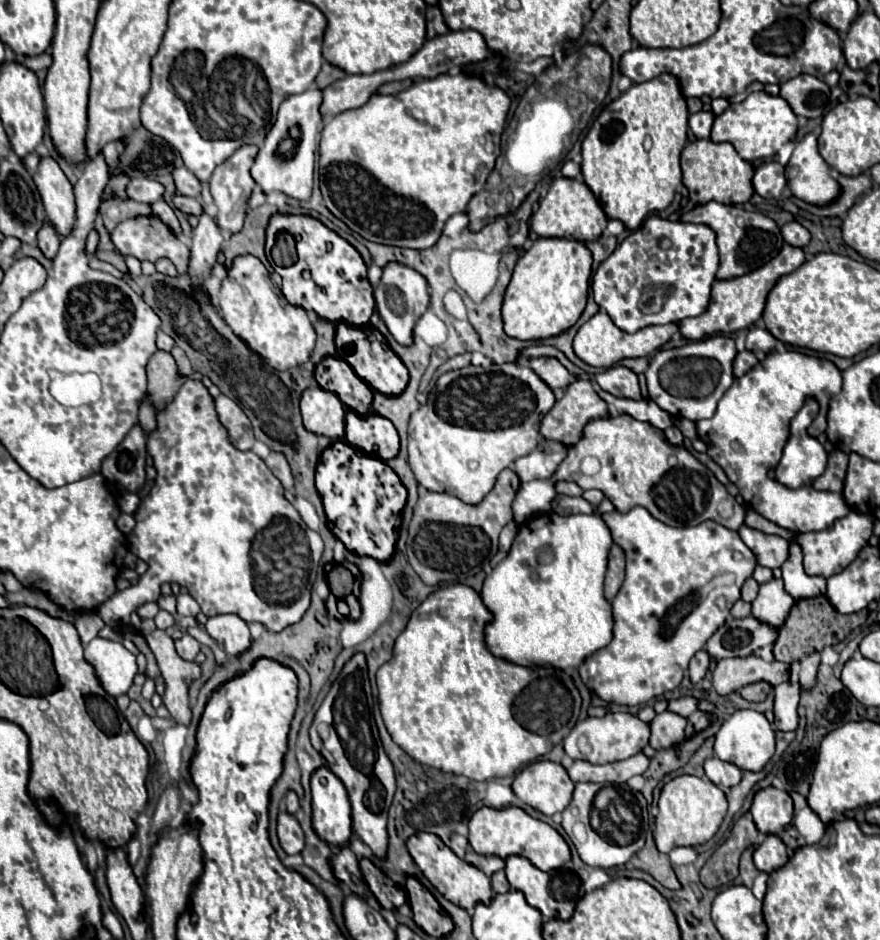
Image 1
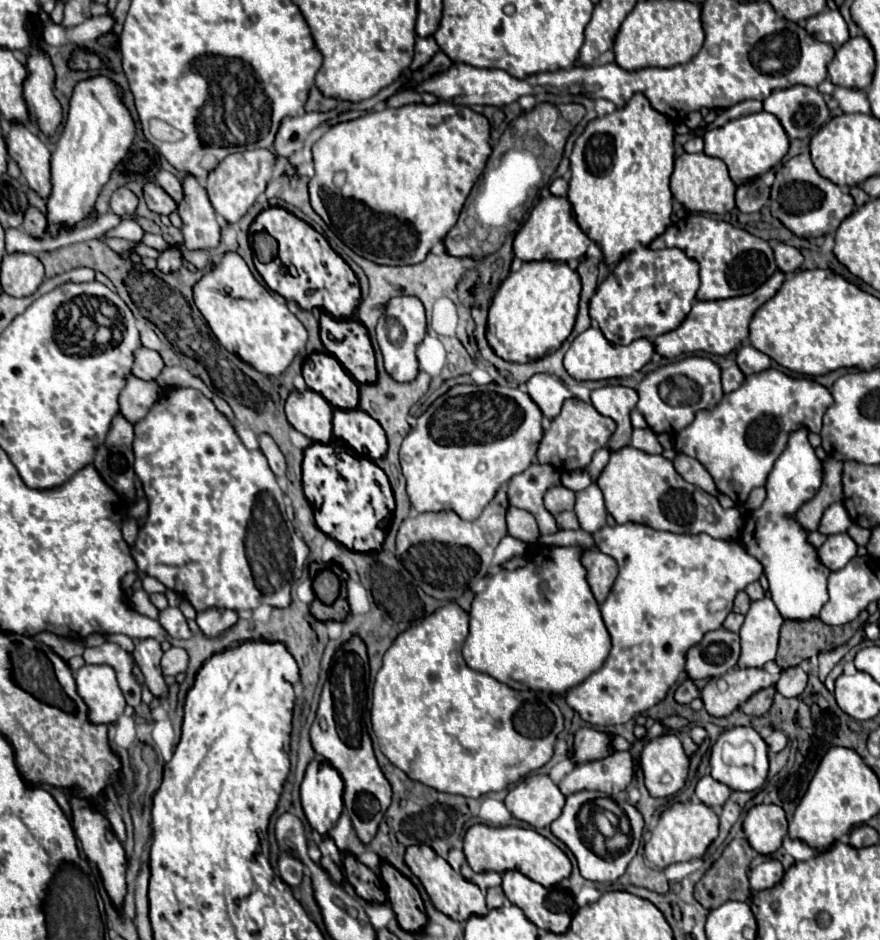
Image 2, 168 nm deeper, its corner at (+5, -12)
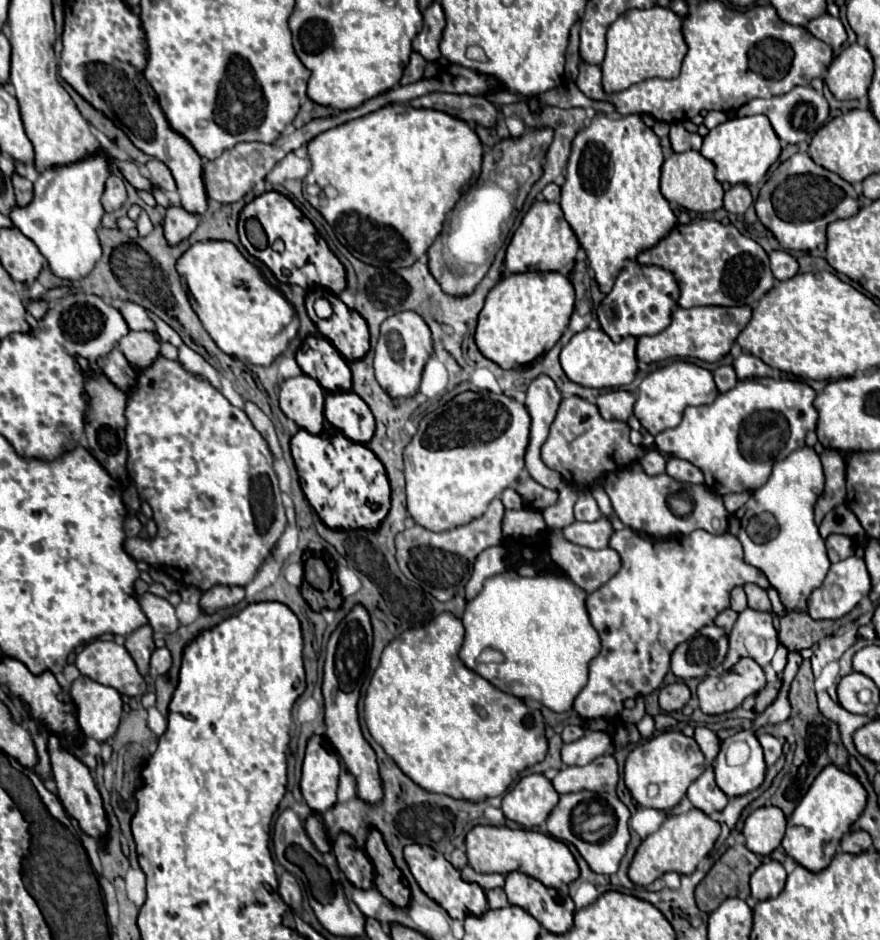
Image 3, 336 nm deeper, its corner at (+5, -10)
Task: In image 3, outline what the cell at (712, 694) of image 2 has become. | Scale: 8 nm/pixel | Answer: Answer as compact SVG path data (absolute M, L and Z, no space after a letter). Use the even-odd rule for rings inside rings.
M744 658L742 674L730 670L722 676L708 676L698 686L698 702L704 714L724 714L738 706L748 696L758 694L766 686L766 676L762 668L752 662L752 658Z

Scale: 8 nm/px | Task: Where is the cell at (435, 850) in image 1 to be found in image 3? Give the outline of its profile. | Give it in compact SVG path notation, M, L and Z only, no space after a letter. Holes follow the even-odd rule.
M410 844L404 848L404 858L406 864L410 866L412 876L416 878L416 882L420 884L420 888L432 898L436 900L452 918L456 920L464 920L466 916L482 916L486 912L486 894L478 884L470 884L464 882L460 872L442 856L438 854L434 848L430 846L418 846L418 844Z

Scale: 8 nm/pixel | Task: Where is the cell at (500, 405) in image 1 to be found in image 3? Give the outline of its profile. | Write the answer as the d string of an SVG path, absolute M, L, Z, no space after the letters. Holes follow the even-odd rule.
M486 390L462 392L434 412L426 414L418 424L418 432L404 448L408 514L432 532L452 530L480 518L492 498L516 484L530 444L530 422L530 414L524 404L504 394L492 394Z

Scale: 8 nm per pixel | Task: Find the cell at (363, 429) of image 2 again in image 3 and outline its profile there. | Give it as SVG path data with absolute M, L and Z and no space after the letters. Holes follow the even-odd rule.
M354 392L326 394L326 420L338 428L346 438L358 444L368 444L374 436L376 424L366 402Z

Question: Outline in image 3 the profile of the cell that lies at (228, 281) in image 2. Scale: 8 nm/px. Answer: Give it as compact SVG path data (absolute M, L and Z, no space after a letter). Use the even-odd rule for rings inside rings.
M218 240L196 242L184 252L176 268L186 280L188 296L190 296L190 304L194 312L198 314L206 332L210 334L210 338L218 344L222 352L256 366L270 366L288 348L288 342L296 338L300 326L290 326L294 318L292 304L262 278L260 270L252 266L232 242L218 242Z

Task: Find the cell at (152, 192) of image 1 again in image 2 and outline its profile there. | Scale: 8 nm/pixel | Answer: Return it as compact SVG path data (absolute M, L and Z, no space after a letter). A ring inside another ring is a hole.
M118 188L114 194L112 194L112 200L110 200L110 210L118 216L126 216L126 214L132 214L138 206L138 198L134 196L134 192L130 192L128 188Z

